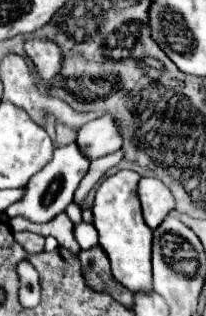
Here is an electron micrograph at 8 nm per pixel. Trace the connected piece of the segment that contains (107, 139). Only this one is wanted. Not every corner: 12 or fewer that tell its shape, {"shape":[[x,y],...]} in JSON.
{"shape":[[110,115],[78,131],[78,149],[86,159],[110,155],[122,147]]}

